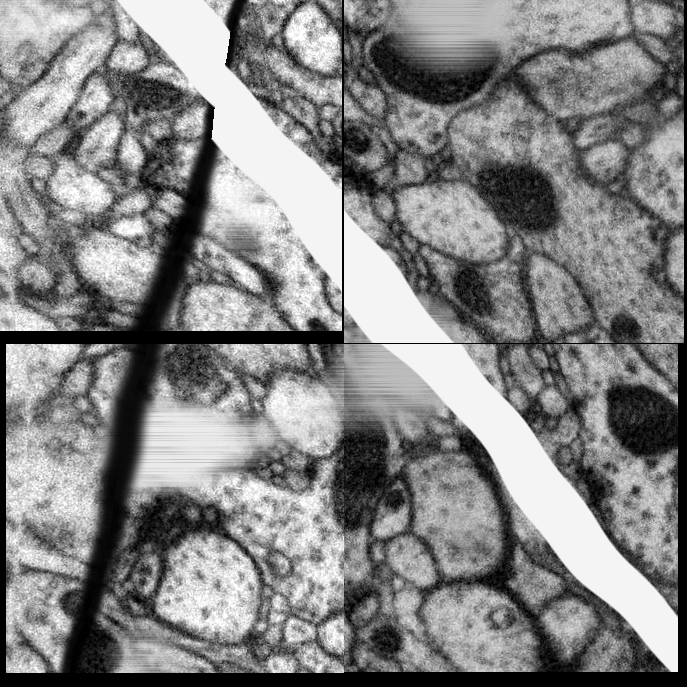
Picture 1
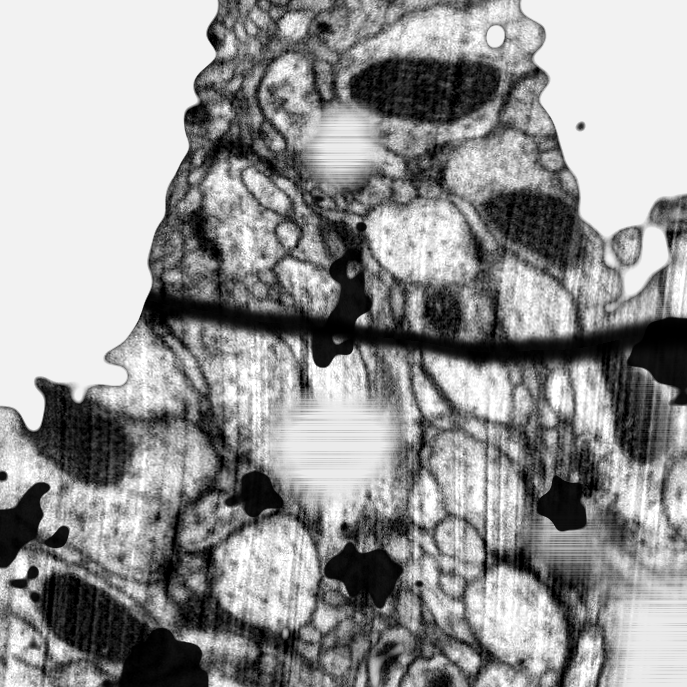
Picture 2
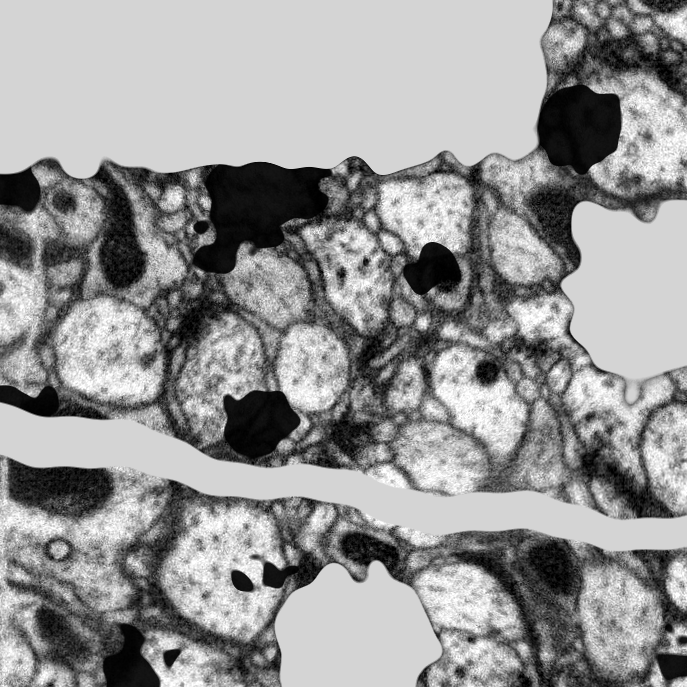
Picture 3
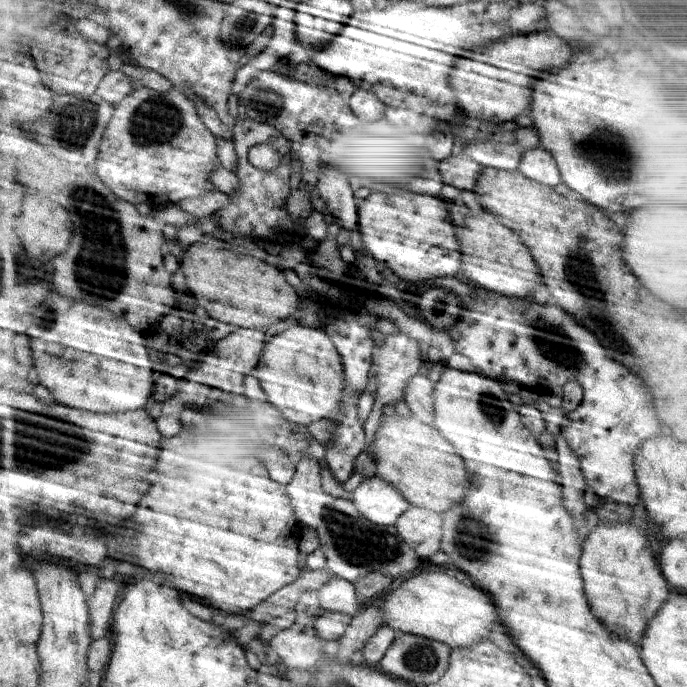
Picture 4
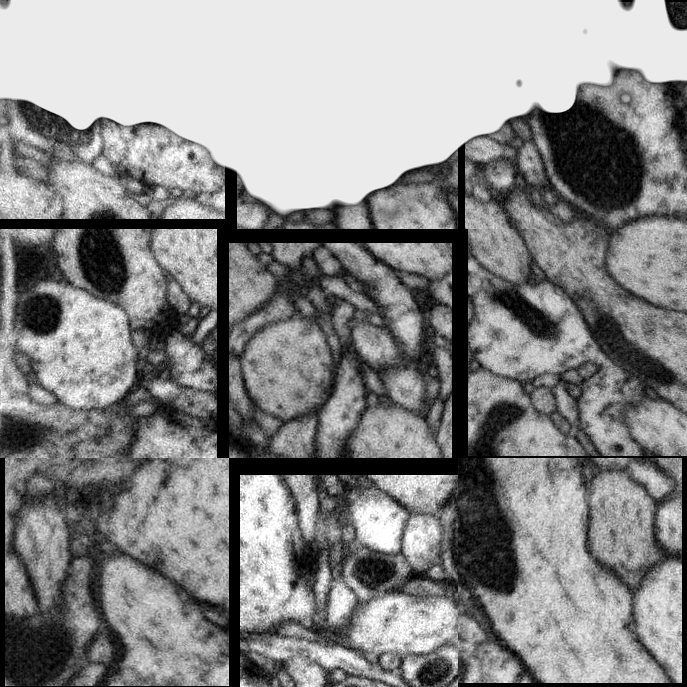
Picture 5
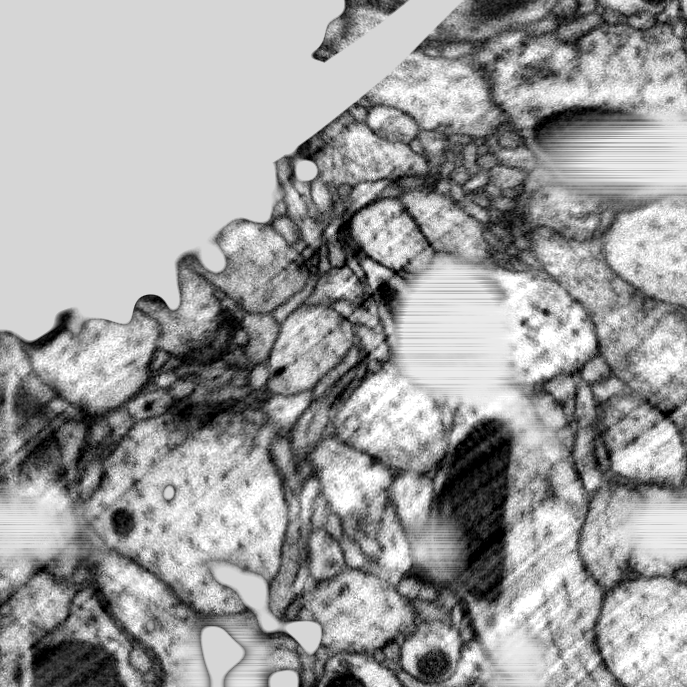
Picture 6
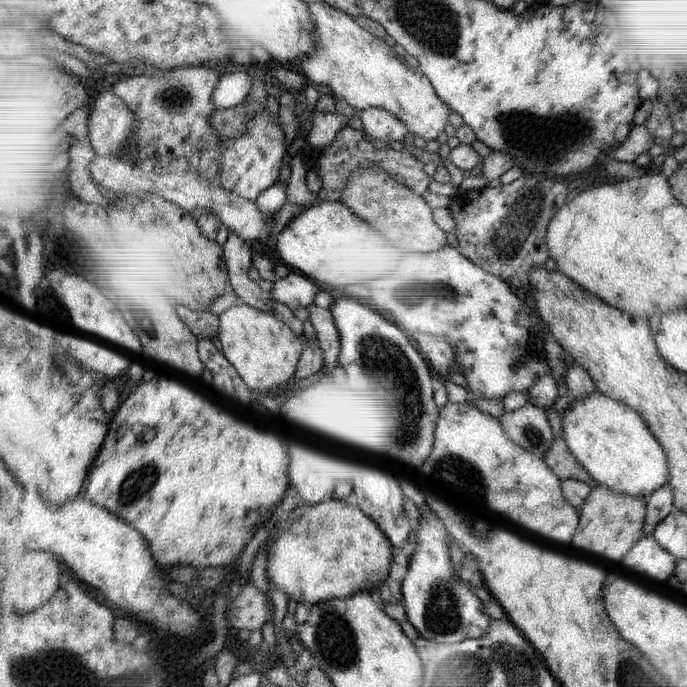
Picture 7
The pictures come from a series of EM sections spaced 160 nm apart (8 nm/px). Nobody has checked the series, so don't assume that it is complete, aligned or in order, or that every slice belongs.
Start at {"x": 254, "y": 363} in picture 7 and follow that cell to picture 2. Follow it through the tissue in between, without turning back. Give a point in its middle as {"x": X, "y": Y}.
{"x": 338, "y": 380}

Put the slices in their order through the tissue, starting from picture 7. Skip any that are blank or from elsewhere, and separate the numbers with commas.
7, 6, 5, 4, 3, 2, 1

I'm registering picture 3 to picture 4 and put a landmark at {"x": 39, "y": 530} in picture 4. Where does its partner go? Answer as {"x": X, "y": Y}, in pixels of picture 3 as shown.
{"x": 33, "y": 556}

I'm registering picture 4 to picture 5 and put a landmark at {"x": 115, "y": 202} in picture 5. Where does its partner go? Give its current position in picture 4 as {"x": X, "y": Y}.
{"x": 115, "y": 216}

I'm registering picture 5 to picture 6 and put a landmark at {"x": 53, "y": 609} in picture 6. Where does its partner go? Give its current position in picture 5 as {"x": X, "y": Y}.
{"x": 26, "y": 585}

